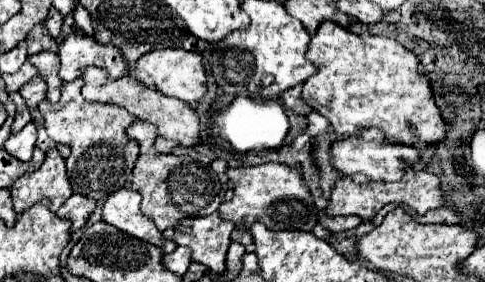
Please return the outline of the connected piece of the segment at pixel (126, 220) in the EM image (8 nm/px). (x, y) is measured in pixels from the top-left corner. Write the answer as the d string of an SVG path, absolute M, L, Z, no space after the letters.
M125 188L115 190L113 194L107 196L107 200L103 204L103 220L133 238L145 240L145 242L161 248L163 252L173 252L177 248L177 244L163 238L163 234L155 228L153 220L149 220L147 216L141 214L139 204L141 204L139 192L125 190Z

